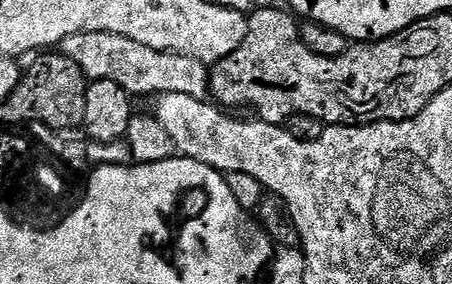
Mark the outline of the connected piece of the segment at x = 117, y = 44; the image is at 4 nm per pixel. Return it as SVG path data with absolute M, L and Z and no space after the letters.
M84 31L78 35L67 37L59 47L66 58L79 67L86 80L115 81L115 85L119 85L133 97L138 97L137 95L156 97L167 93L183 93L187 97L205 99L209 95L209 67L206 64L186 55L177 55L174 51L156 51L147 45L139 45L139 41L131 41L131 37L123 37L106 31Z

